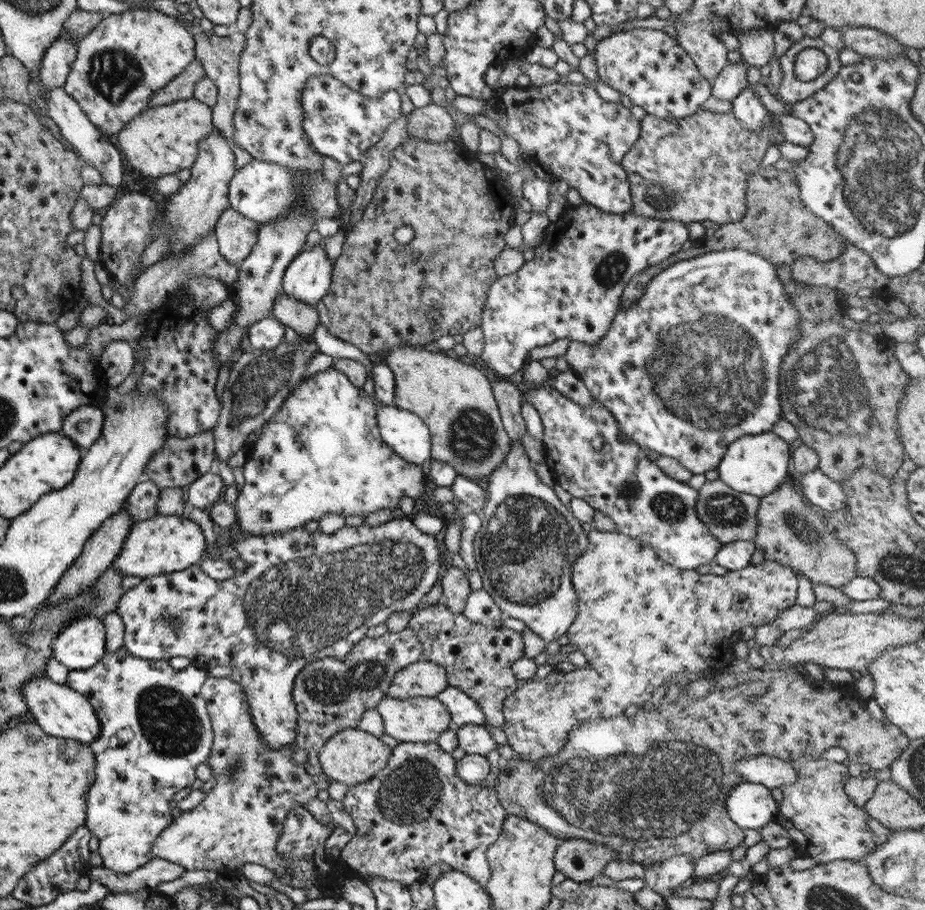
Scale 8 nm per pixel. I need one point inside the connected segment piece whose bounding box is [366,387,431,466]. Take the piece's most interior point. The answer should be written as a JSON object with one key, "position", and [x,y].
{"position":[406,435]}

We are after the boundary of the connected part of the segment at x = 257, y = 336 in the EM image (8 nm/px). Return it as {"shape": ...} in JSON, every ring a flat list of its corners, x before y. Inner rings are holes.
{"shape":[[270,315,248,326,247,340,254,350,273,350,283,342,283,334,283,325]]}

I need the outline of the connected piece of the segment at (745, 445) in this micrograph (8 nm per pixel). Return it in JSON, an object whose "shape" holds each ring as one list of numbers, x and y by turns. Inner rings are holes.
{"shape":[[769,432,746,435,731,442,716,469,718,480,741,494,761,498,773,492,786,480,790,465,790,450,781,438]]}

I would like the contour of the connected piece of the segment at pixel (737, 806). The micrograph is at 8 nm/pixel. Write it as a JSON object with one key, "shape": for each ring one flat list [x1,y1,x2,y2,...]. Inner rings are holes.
{"shape":[[739,782,734,784,724,802,727,816,740,828,758,831,774,822,778,804,769,789,760,784]]}

